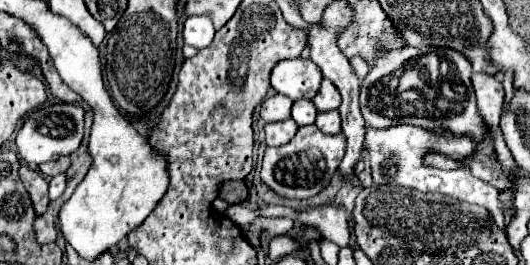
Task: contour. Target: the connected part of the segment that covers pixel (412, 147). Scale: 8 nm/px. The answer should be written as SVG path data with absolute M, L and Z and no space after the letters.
M391 126L387 130L375 130L375 128L367 128L365 134L365 146L369 148L371 154L371 168L373 168L373 182L375 184L397 184L397 186L405 186L405 188L415 188L421 192L441 192L447 194L451 198L457 200L465 200L471 204L479 204L485 206L489 210L489 214L493 216L495 224L503 230L505 228L505 214L507 214L507 204L501 202L499 198L499 190L485 184L483 180L471 176L469 168L459 168L453 172L445 172L439 168L429 168L423 164L421 156L427 150L435 150L435 152L443 152L449 154L451 158L465 158L471 156L475 152L475 146L469 138L439 138L435 134L431 134L429 130L417 128L417 126Z

